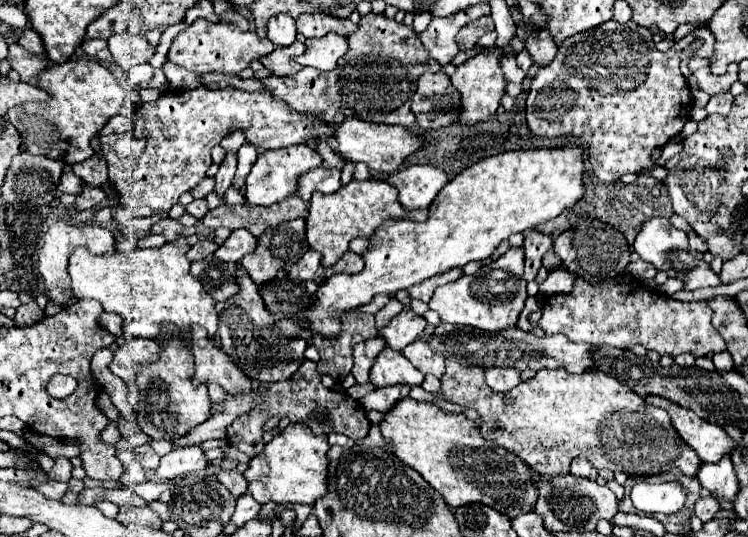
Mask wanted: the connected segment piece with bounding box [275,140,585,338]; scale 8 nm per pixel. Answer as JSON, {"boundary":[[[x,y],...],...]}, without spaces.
{"boundary":[[[573,140],[561,148],[515,150],[483,158],[455,176],[437,194],[425,224],[387,220],[371,238],[371,250],[363,254],[365,268],[361,272],[331,276],[319,286],[317,302],[299,312],[297,322],[281,320],[275,326],[287,338],[295,338],[301,326],[327,338],[335,336],[341,330],[341,314],[367,304],[377,292],[395,294],[439,272],[485,260],[511,234],[557,218],[565,208],[583,198],[583,172],[583,148]]]}

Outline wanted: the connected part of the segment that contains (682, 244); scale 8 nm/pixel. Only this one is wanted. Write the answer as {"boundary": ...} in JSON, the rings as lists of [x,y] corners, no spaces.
{"boundary":[[[651,218],[649,222],[645,222],[641,232],[635,238],[633,248],[643,260],[653,264],[657,270],[667,272],[669,278],[681,280],[683,290],[697,290],[703,286],[717,286],[719,284],[719,276],[703,262],[703,254],[691,252],[689,244],[687,244],[687,234],[677,230],[667,218]]]}

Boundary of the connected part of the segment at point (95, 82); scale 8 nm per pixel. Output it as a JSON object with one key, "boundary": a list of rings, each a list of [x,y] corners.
{"boundary":[[[85,58],[53,64],[39,76],[39,86],[45,88],[51,98],[47,102],[27,102],[11,108],[7,118],[15,124],[31,154],[43,154],[65,164],[77,164],[91,158],[91,138],[95,138],[107,120],[129,102],[129,90],[125,90],[99,62]]]}

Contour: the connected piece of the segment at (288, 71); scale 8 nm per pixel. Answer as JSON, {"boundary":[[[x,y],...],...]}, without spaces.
{"boundary":[[[295,42],[285,48],[275,48],[271,54],[261,58],[261,64],[273,72],[273,76],[291,76],[301,70],[301,66],[295,62],[295,56],[303,54],[305,46],[301,42]]]}

